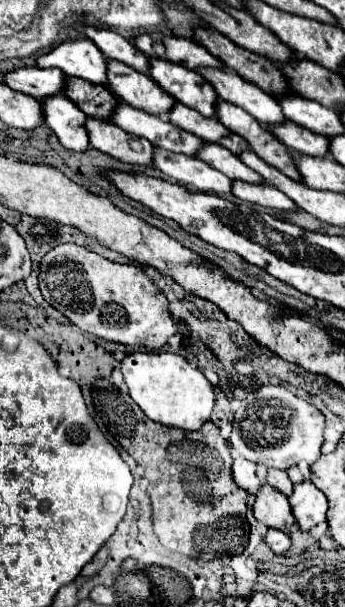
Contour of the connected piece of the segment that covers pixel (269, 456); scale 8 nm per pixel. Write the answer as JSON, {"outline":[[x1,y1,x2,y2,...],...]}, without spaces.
{"outline":[[264,385,248,393,242,405,234,411,230,447,252,463,264,463,274,469,288,469,298,461,312,465,320,457,324,415,308,401,298,399,288,389,278,385]]}

